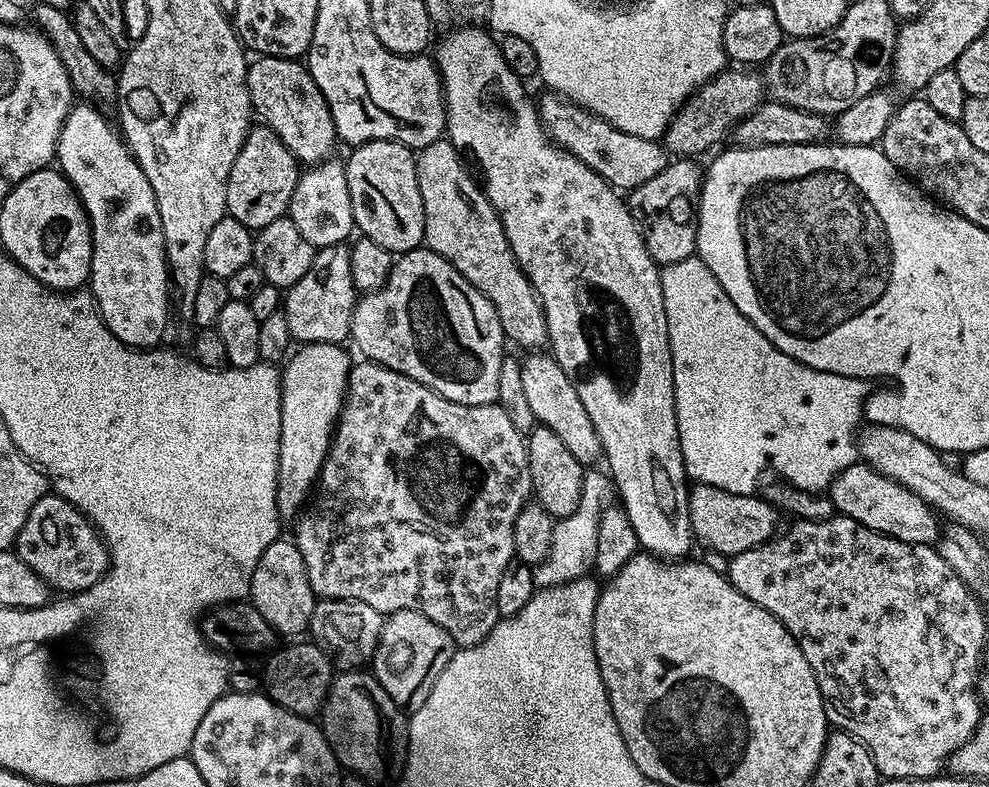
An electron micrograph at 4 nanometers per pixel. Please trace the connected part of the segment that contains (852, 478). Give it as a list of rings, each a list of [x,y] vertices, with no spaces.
[[[863,462],[854,463],[839,472],[832,480],[830,495],[836,507],[833,509],[839,515],[854,518],[854,522],[862,522],[862,526],[880,532],[883,536],[893,536],[911,544],[935,545],[941,535],[941,521],[931,504],[918,498],[918,494],[906,486],[878,474],[878,470]]]

